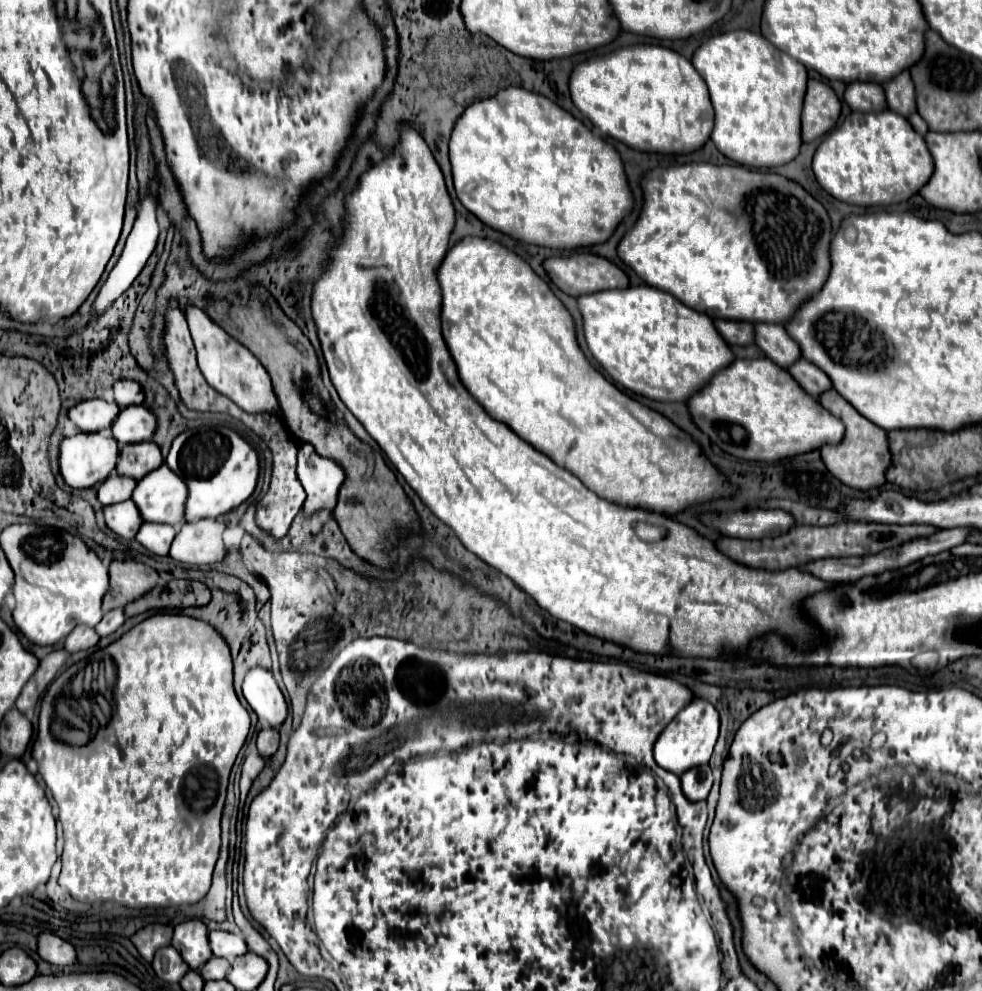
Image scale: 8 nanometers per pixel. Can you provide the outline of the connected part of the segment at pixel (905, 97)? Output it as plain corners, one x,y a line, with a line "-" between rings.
901,72
899,76
895,76
893,80
883,84
885,96
887,96
887,106
889,110
909,118
913,112
917,112
917,104
915,104
915,86
911,82
909,72

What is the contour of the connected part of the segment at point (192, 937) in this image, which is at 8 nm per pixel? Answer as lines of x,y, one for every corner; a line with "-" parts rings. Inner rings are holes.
187,920
175,926
175,936
171,944
179,950
183,960
193,970
203,966
213,956
207,942
207,926
201,920

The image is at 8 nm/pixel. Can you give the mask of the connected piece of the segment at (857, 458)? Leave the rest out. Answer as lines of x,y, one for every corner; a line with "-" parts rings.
829,390
829,392
821,394
819,402
821,402
821,406
829,408
829,412
835,414
845,424
845,438
841,440
841,444
821,448
823,462
831,470
831,474
835,478
839,478
843,484
847,484
849,488
863,490
863,492
883,486
887,482
885,472
891,466
891,452
889,452
887,432
881,430
879,426
875,426
873,422
869,422
867,418
861,418
859,412
835,390

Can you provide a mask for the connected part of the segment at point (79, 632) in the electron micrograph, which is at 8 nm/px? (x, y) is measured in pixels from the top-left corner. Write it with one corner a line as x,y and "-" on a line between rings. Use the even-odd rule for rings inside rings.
79,624
79,626
75,626
73,632
65,638
65,650
67,650
69,654
71,654
71,652
79,652
79,650
87,650
87,648
95,646
97,640
99,640
99,636
97,636
97,632
95,632
93,628

